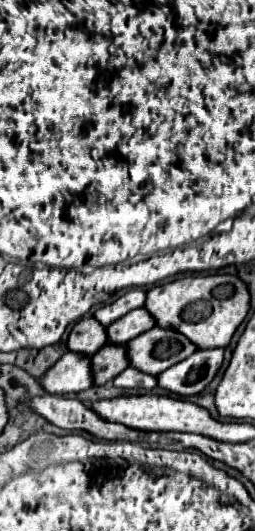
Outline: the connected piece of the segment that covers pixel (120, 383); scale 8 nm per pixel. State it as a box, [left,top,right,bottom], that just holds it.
[114,368,156,390]

